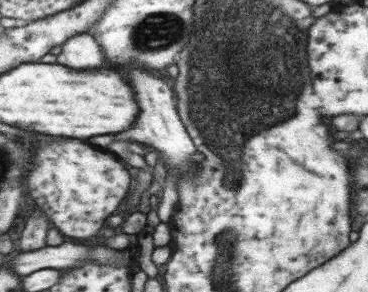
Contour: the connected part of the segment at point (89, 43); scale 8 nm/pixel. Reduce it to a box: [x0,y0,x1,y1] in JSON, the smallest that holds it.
[58,33,105,69]

